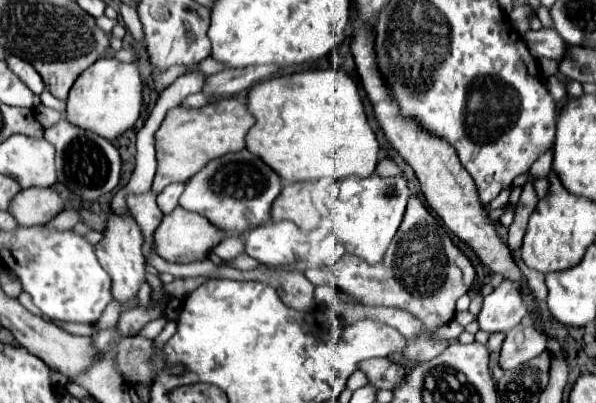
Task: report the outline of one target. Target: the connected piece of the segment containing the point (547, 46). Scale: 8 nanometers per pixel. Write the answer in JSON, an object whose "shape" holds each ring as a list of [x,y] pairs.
{"shape":[[[540,29],[540,31],[528,31],[522,35],[528,49],[532,51],[532,55],[536,59],[554,59],[554,61],[562,61],[568,55],[570,45],[560,39],[560,35],[554,29]]]}

